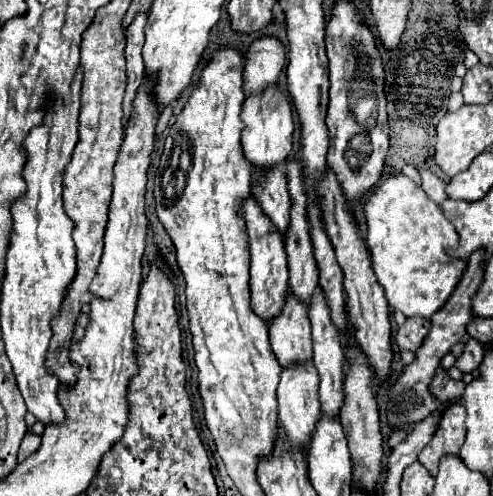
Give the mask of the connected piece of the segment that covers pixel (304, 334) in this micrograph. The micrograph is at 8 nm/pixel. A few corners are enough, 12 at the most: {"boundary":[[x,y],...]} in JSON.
{"boundary":[[288,294],[270,324],[284,368],[314,356],[308,308]]}

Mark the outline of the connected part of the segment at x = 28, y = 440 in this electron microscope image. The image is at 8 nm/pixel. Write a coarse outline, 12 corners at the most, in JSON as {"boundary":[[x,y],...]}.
{"boundary":[[26,434],[20,452],[18,462],[24,462],[30,454],[34,454],[42,438],[36,434]]}

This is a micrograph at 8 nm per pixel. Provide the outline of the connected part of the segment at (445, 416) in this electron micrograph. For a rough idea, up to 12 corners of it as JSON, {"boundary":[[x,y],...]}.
{"boundary":[[464,404],[444,408],[418,462],[436,476],[444,454],[458,454],[466,436]]}

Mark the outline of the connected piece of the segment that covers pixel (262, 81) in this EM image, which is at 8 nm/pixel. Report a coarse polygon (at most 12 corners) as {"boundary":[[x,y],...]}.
{"boundary":[[276,38],[252,42],[244,94],[278,84],[284,46]]}

